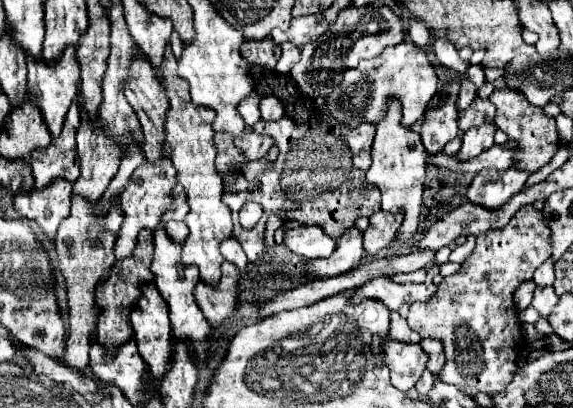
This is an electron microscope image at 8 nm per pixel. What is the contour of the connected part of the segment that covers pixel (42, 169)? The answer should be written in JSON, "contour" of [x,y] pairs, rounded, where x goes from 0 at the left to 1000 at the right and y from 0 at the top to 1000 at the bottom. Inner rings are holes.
{"contour":[[[129,248],[115,282],[105,336],[94,341],[77,370],[59,370],[59,380],[52,385],[63,463],[80,458],[94,439],[115,439],[122,449],[136,439],[140,419],[136,419],[136,375],[133,375],[133,346],[129,346],[136,311],[140,311],[140,277]]]}

